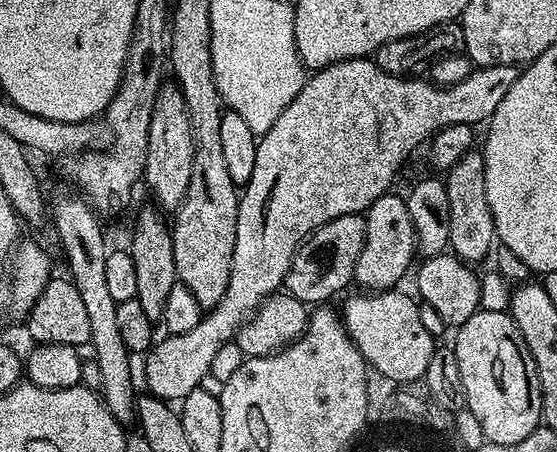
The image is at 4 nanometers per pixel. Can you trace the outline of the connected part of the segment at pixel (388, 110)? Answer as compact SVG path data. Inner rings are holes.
M370 57L365 58L346 58L345 60L341 60L340 62L334 62L333 64L329 64L328 66L322 66L321 69L314 71L304 81L303 87L301 88L301 92L297 92L297 96L294 98L293 101L291 101L288 106L285 108L285 112L281 112L281 116L277 116L277 120L273 124L273 128L269 128L269 132L265 132L261 137L258 139L257 142L257 160L253 160L253 176L249 176L249 180L247 181L247 185L242 187L241 190L241 197L239 199L239 211L237 212L237 240L233 244L233 264L231 265L231 271L229 272L229 286L225 288L225 296L221 296L221 304L217 304L215 306L215 309L204 313L202 315L202 318L200 319L200 322L197 323L193 327L193 329L188 330L185 333L179 333L179 334L170 334L163 337L164 339L159 343L159 341L151 348L150 351L146 353L146 356L144 357L145 360L145 366L143 368L143 372L145 374L145 382L147 384L146 389L155 397L162 398L164 401L170 401L170 402L177 402L182 400L182 398L185 397L189 392L196 390L200 387L200 382L203 378L207 378L210 375L210 370L213 362L213 357L217 354L217 348L220 347L221 344L225 342L232 341L232 338L235 336L236 332L238 331L239 327L243 325L244 322L247 321L248 318L251 317L252 314L255 313L256 310L259 309L259 306L267 297L269 297L270 294L276 293L280 289L280 287L283 286L283 281L285 280L285 276L287 275L287 272L289 268L291 267L291 260L296 252L299 251L299 245L303 243L307 239L307 236L313 231L318 228L321 224L325 224L326 222L331 222L334 218L340 218L341 216L345 216L346 214L363 214L366 212L367 209L371 207L373 204L373 200L377 200L377 196L381 196L382 194L388 193L392 189L391 186L395 182L395 177L399 174L399 169L403 166L403 161L406 160L407 157L410 156L411 153L414 152L415 146L422 147L424 143L430 139L432 134L437 133L438 130L442 130L444 126L456 126L457 124L469 124L472 128L478 127L478 122L480 124L486 123L490 118L493 116L493 112L497 112L497 104L501 104L501 100L505 98L505 92L509 92L509 88L513 86L515 81L517 80L517 76L519 75L520 67L519 66L480 66L478 68L472 69L472 72L470 75L468 75L467 78L461 80L459 83L453 83L449 86L443 86L438 85L434 81L426 80L423 78L415 78L419 76L404 76L402 74L390 74L389 72L385 72L378 64L374 62Z

